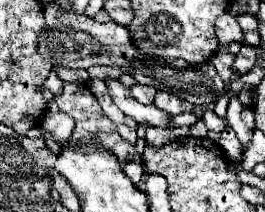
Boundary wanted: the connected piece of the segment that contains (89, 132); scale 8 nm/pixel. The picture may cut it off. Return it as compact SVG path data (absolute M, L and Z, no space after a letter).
M65 82L63 84L63 94L55 98L57 106L61 112L65 114L71 114L71 118L75 120L75 128L73 128L73 134L71 134L71 142L89 142L89 140L97 140L101 142L103 148L111 150L119 162L131 162L135 158L135 146L133 144L127 144L119 134L117 134L117 126L103 114L99 102L95 100L95 96L91 94L89 86L87 84L69 84Z

